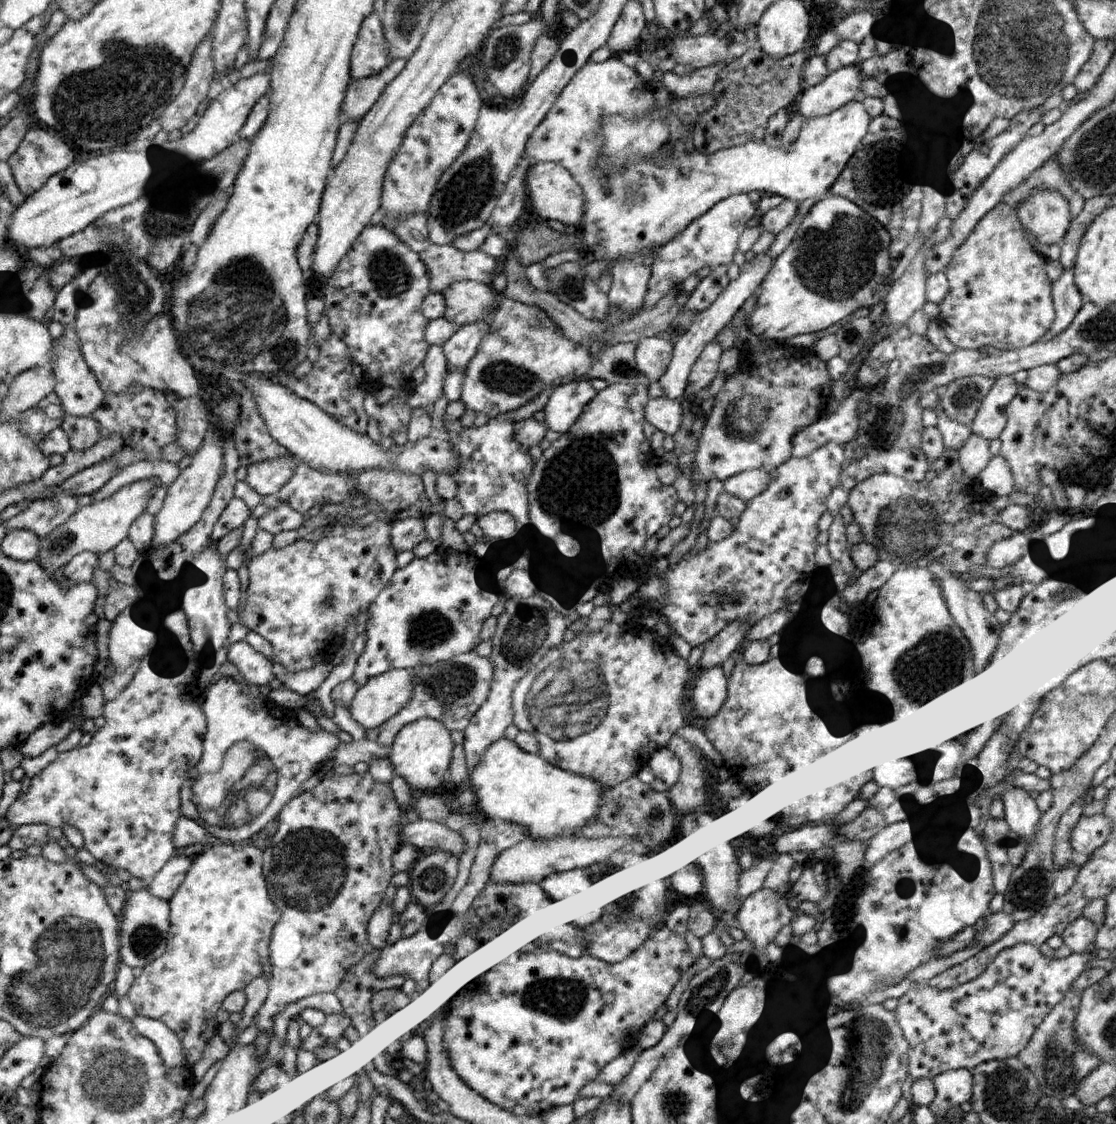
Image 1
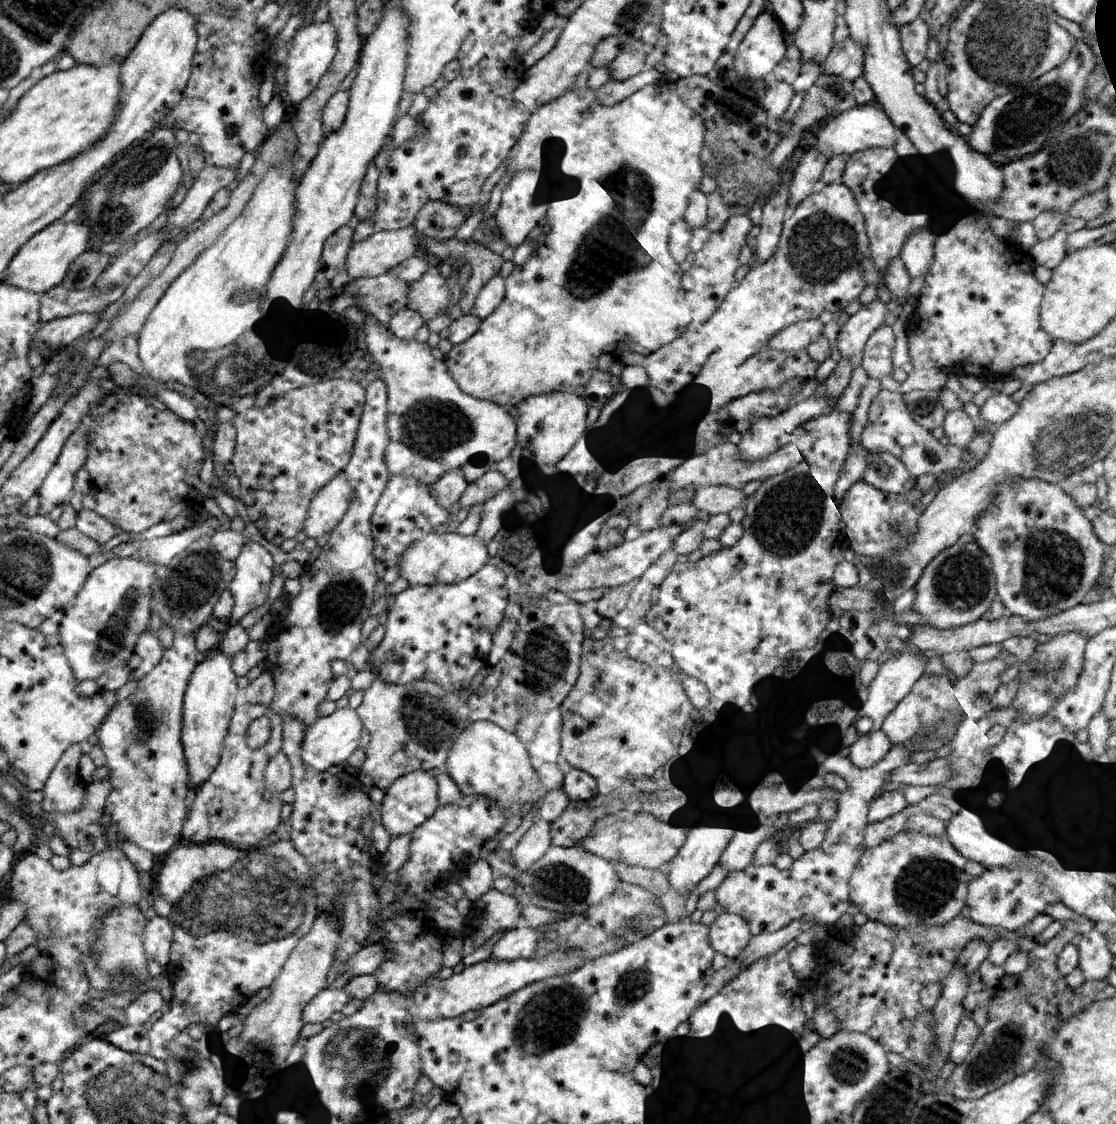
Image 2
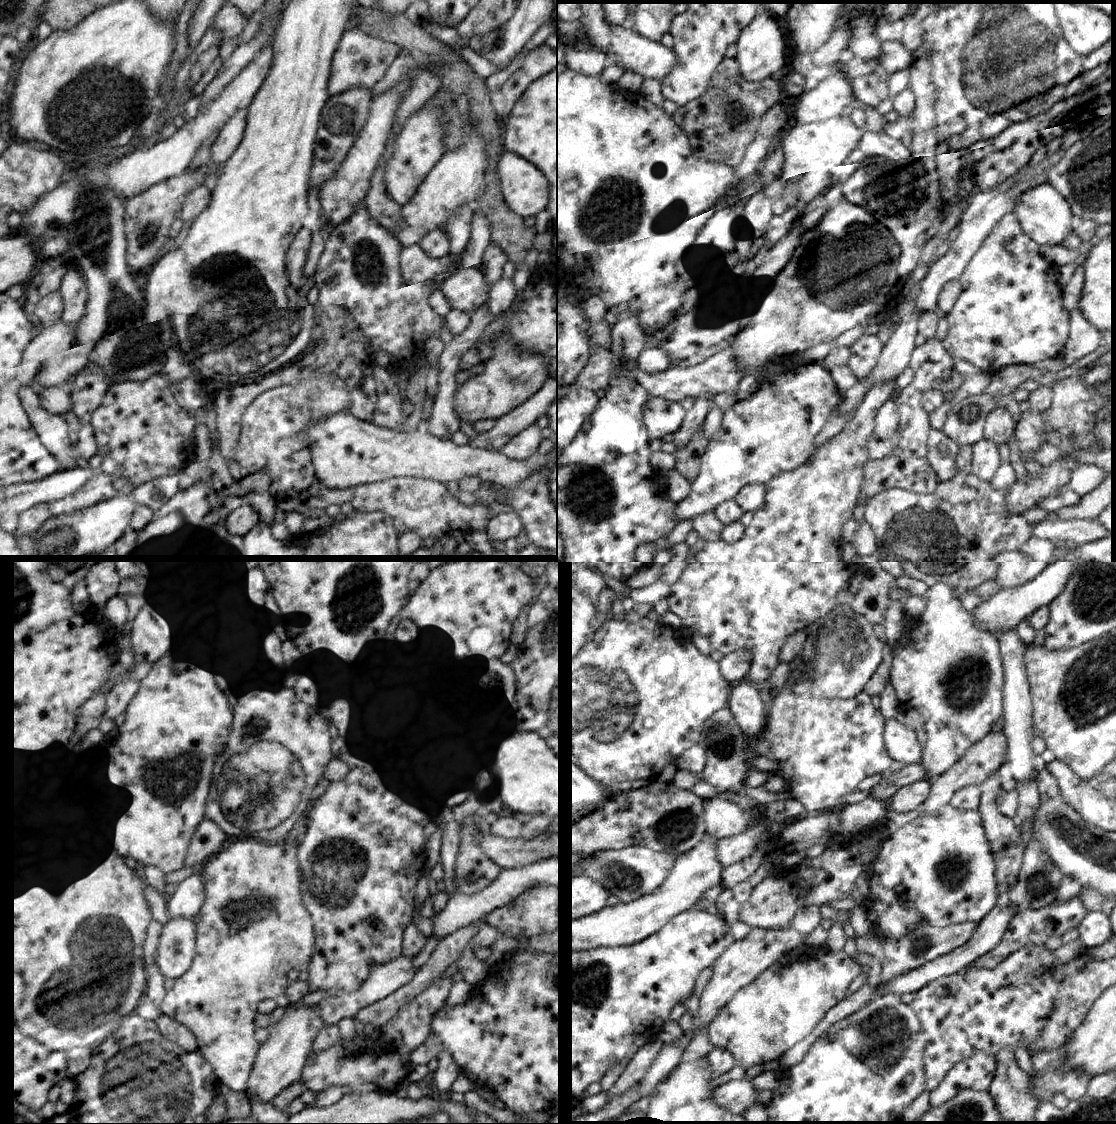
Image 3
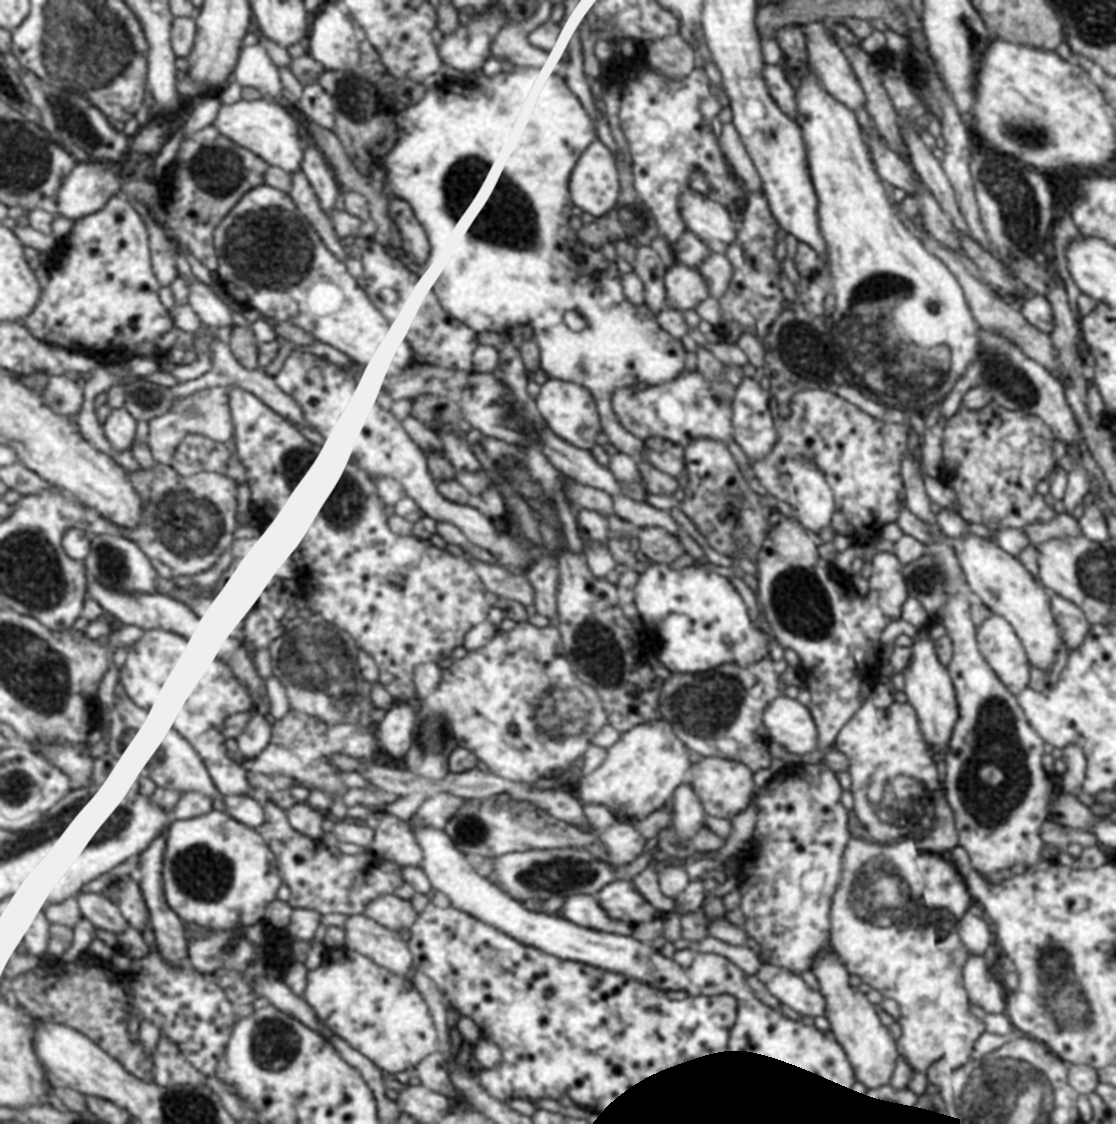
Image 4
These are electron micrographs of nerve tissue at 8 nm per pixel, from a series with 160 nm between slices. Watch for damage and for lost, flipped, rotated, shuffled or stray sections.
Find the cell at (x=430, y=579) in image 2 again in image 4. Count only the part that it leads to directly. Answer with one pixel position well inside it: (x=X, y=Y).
(x=661, y=549)

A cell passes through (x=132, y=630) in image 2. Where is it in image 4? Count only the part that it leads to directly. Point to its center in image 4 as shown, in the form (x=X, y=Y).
(x=1009, y=592)

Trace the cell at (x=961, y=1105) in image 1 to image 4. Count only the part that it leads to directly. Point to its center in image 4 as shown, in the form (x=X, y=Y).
(x=170, y=1069)

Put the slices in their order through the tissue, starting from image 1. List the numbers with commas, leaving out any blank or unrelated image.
1, 3, 4, 2

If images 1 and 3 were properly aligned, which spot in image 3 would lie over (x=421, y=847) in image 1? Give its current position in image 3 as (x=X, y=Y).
(x=453, y=852)

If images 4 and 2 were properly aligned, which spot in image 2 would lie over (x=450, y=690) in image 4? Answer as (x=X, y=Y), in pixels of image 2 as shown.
(x=687, y=701)

